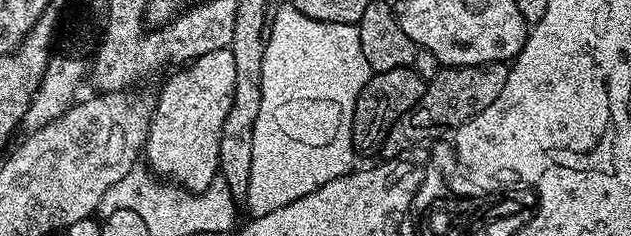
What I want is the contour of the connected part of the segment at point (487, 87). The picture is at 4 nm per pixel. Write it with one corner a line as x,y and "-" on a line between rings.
505,63
469,64
459,68
439,67
436,78
428,81
417,106
389,129
380,147
380,154
383,154
381,157
385,161
390,161
396,154
405,150
412,139
410,127
416,128
414,130
423,130
434,124
456,124
459,120
465,120
466,116
478,111
482,105
488,104
498,95
502,83
508,82
509,73
509,67

